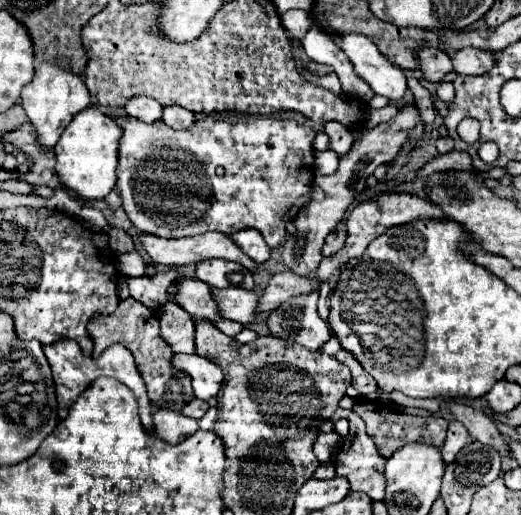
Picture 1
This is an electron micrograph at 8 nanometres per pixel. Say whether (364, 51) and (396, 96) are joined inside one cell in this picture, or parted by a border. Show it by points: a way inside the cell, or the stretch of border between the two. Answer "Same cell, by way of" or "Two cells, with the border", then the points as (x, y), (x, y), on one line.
Same cell, by way of (385, 71), (397, 91)

